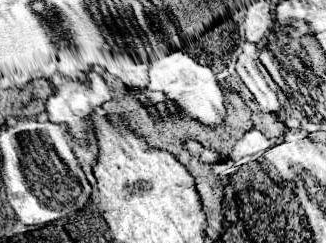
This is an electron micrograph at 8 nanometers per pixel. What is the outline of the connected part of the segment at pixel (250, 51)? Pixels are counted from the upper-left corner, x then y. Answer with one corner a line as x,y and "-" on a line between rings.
245,43
243,52
236,62
236,72
264,112
278,112
280,110
278,96
270,90
266,82
266,72
258,60
258,55
259,50
255,44

